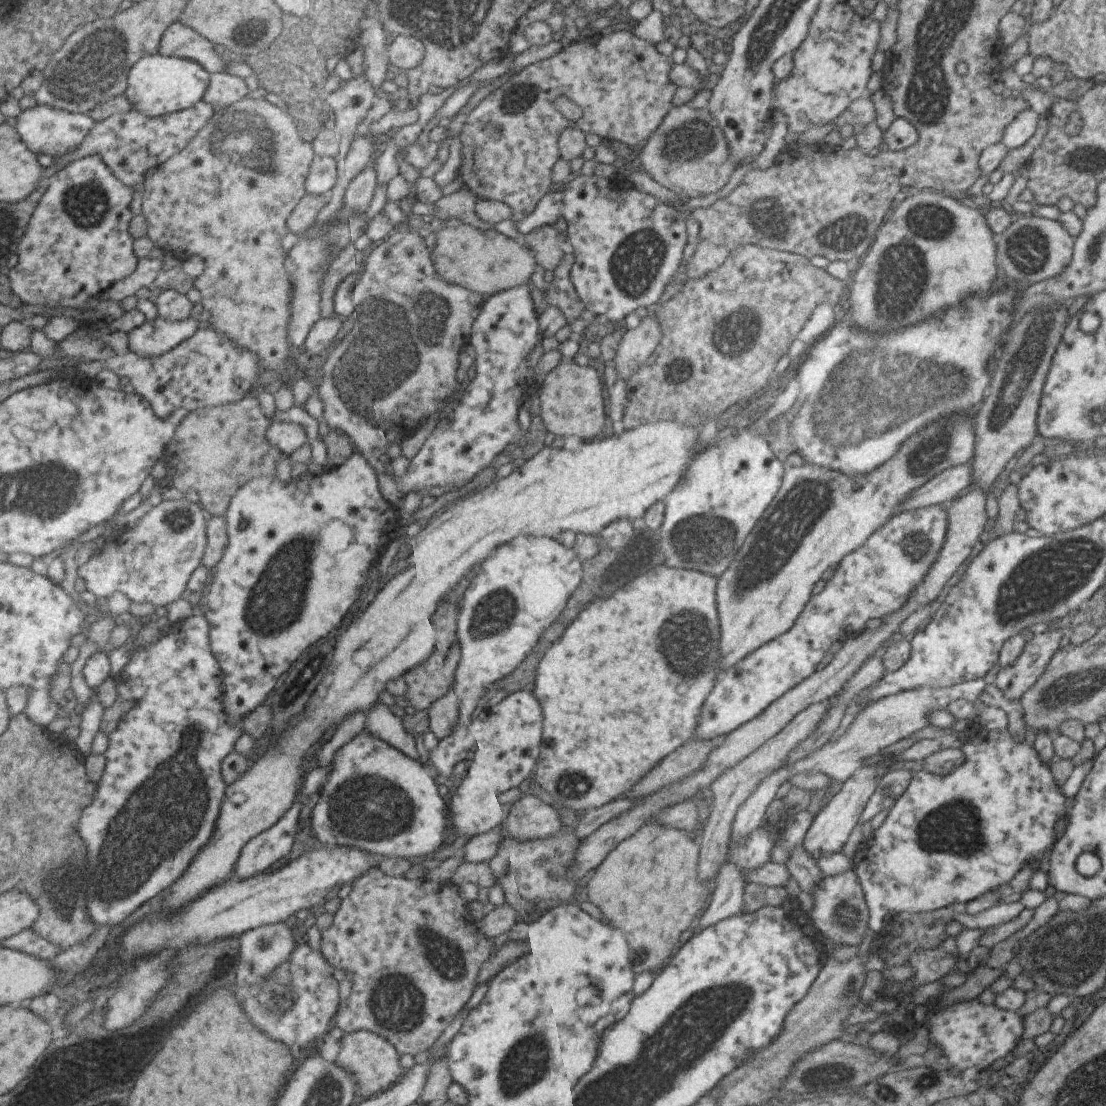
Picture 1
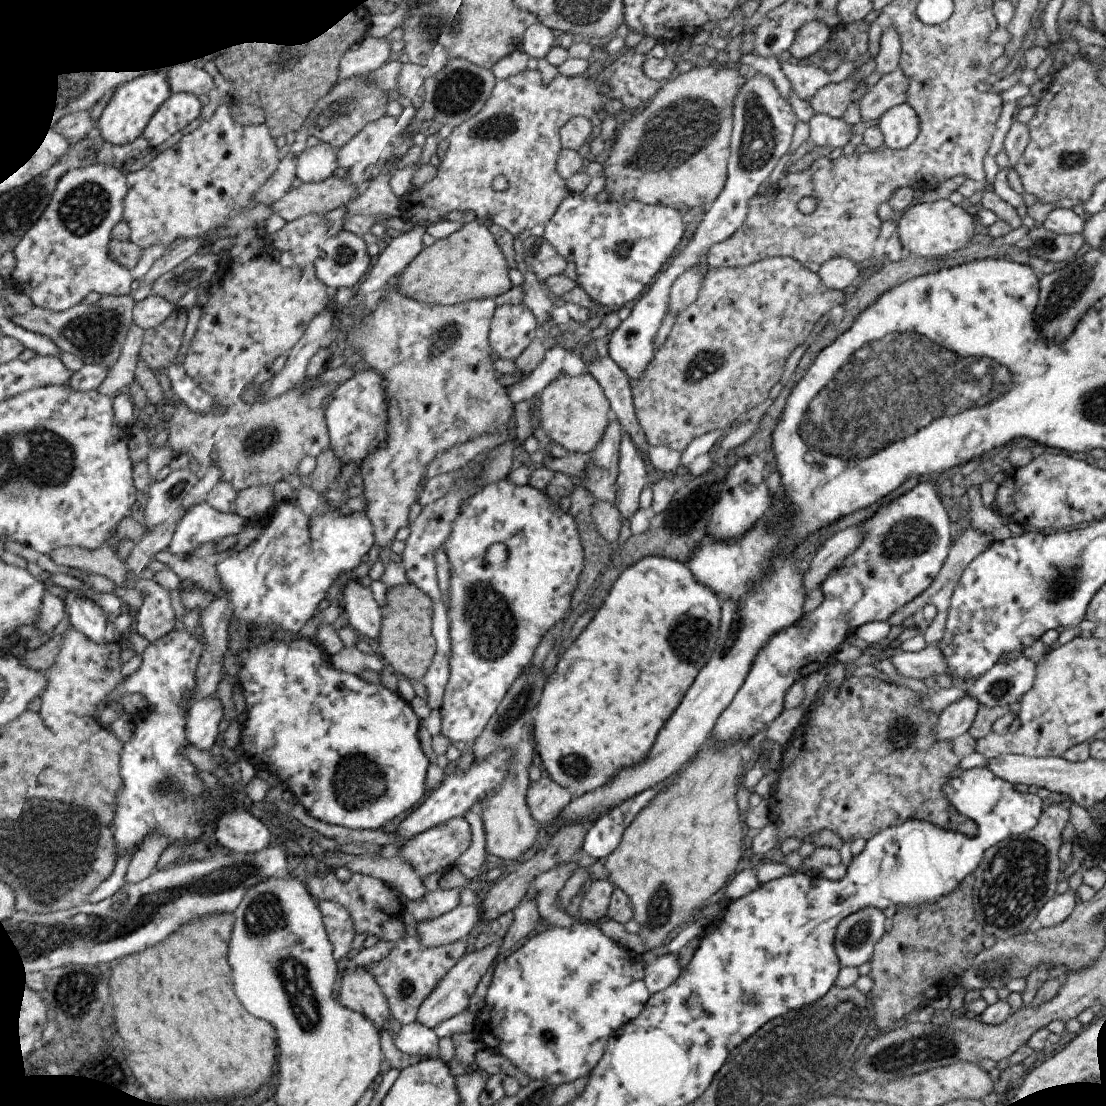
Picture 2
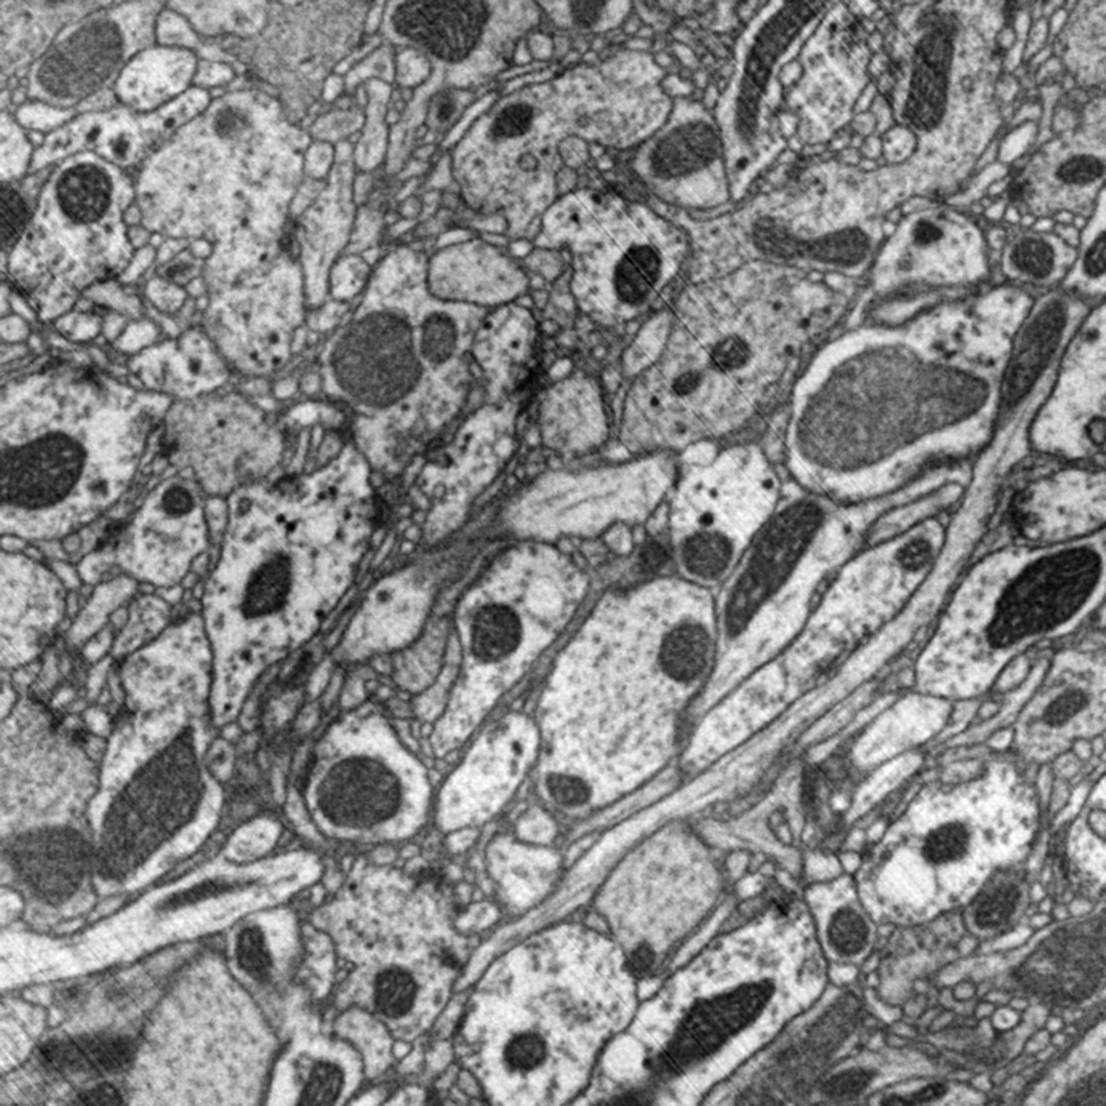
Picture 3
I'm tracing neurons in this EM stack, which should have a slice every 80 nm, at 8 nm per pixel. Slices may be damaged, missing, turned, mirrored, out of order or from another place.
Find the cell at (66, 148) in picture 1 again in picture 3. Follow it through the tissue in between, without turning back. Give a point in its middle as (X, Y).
(41, 116)

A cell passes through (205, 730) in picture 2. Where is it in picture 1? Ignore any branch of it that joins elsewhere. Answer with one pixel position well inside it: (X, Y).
(298, 551)

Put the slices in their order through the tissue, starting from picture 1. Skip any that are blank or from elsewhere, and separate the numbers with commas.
1, 3, 2

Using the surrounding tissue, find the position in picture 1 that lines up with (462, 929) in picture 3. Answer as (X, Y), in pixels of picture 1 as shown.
(465, 942)

